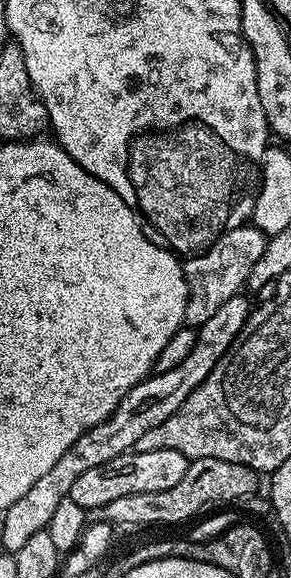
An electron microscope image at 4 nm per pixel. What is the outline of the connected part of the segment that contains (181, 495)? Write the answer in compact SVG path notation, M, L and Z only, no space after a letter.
M195 458L190 461L187 476L183 476L183 480L179 480L179 484L175 484L175 488L171 488L167 492L119 496L119 500L111 500L111 504L104 506L99 514L102 519L112 520L114 523L162 522L165 526L173 526L176 522L185 522L188 518L195 517L200 510L205 510L208 506L217 506L220 502L237 502L240 498L251 497L257 490L257 478L259 478L258 471L247 468L243 464L231 464L227 460L215 460L214 458Z

